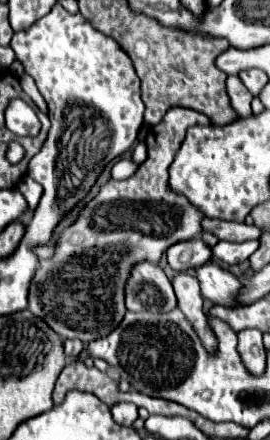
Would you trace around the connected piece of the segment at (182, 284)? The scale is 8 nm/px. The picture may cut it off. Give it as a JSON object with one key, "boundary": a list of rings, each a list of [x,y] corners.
{"boundary":[[[181,272],[173,278],[173,288],[175,288],[177,300],[179,300],[181,312],[187,316],[187,320],[195,328],[203,348],[209,354],[213,354],[217,350],[217,338],[215,338],[215,334],[207,322],[207,316],[201,310],[203,296],[201,296],[201,288],[199,288],[199,278],[191,276],[187,272]]]}

